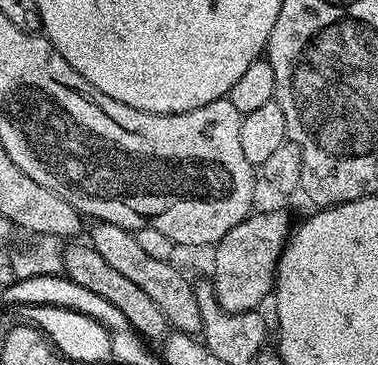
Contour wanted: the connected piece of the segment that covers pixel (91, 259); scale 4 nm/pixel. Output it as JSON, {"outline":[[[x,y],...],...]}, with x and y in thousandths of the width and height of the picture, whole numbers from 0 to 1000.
{"outline":[[[188,666],[167,685],[167,734],[164,745],[185,770],[204,775],[204,786],[225,786],[225,797],[246,797],[246,808],[267,808],[267,819],[278,819],[278,830],[299,830],[299,841],[310,841],[310,852],[320,852],[320,863],[331,863],[331,874],[341,874],[349,904],[394,932],[418,937],[442,921],[447,893],[437,863],[426,863],[426,841],[415,841],[415,830],[405,830],[405,819],[394,819],[394,808],[384,808],[384,797],[373,797],[373,786],[362,786],[362,775],[349,775],[333,753],[317,753],[299,729],[278,721],[270,699],[257,699],[257,688],[235,666],[220,671],[198,671],[209,666]]]}

